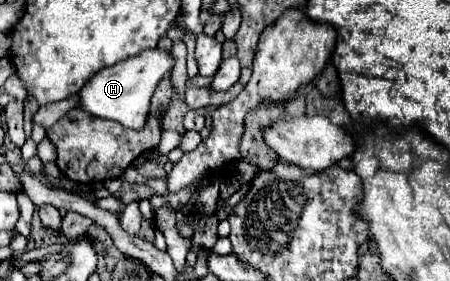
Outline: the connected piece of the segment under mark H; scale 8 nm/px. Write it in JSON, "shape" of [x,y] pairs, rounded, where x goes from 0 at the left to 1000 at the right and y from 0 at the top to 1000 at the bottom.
{"shape":[[[344,171],[344,178],[318,185],[313,199],[296,199],[269,228],[256,228],[251,242],[229,242],[211,256],[211,270],[193,285],[193,299],[184,299],[180,327],[171,335],[171,384],[180,384],[184,399],[211,420],[256,427],[278,456],[318,463],[331,413],[331,363],[344,327],[344,306],[367,256],[384,249],[384,228],[389,214],[380,185],[362,185]]]}

